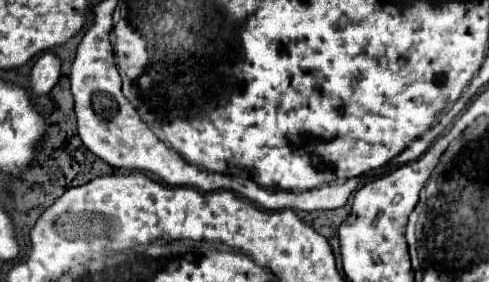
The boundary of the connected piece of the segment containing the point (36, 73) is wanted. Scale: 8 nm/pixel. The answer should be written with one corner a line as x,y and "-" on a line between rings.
45,52
31,70
31,90
35,96
51,92
51,88
59,82
61,76
61,60
55,52

